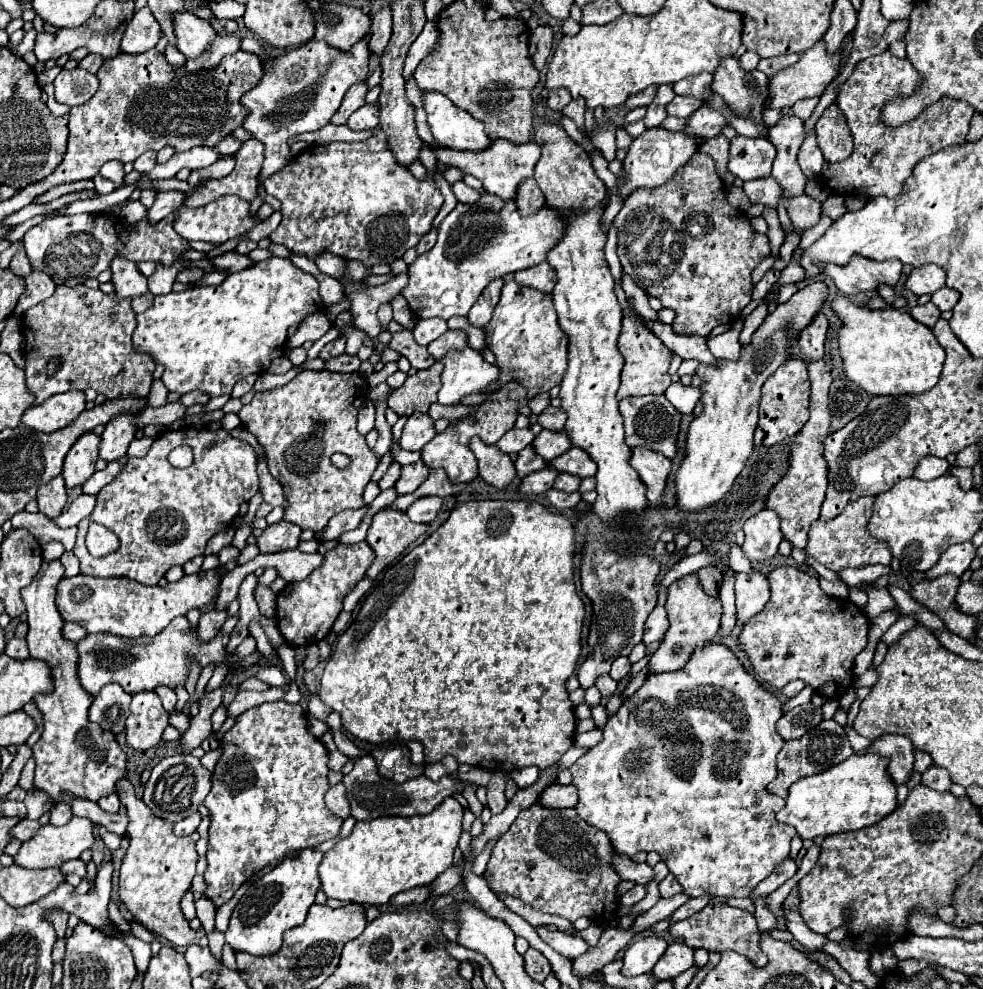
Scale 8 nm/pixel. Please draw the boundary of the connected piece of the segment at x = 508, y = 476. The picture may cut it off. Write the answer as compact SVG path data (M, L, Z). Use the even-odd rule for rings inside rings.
M478 436L470 440L468 448L478 458L478 472L488 484L504 488L512 482L512 478L516 476L516 468L508 454L500 452L496 446L486 446Z

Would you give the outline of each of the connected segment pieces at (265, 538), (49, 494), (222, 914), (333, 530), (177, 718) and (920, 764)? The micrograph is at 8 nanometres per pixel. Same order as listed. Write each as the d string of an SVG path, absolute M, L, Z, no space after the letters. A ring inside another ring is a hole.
M280 520L276 524L270 524L262 536L258 538L258 548L261 553L282 552L282 550L290 550L296 548L300 542L300 528L292 522Z
M56 476L52 482L44 484L40 490L38 490L38 506L40 506L40 512L46 514L48 518L56 518L62 508L66 506L66 486L64 486L64 478L62 476Z
M246 883L242 885L234 894L234 898L230 900L230 902L226 902L226 904L222 904L218 910L216 910L216 928L218 930L222 930L223 933L226 932L226 928L228 928L228 920L230 920L230 914L232 914L236 904L238 904L240 898L246 892L246 888L251 886L250 883Z
M364 506L364 508L360 508L360 510L344 510L344 512L336 514L334 518L330 518L328 526L322 530L322 538L320 538L320 540L340 538L344 532L354 530L354 528L360 524L362 516L366 514L366 508L368 508L368 506Z
M172 710L172 712L170 712L170 718L168 718L168 722L170 722L170 726L178 728L180 732L186 732L186 728L188 728L188 724L190 724L190 718L188 718L186 714L182 714L182 712L176 712L176 710Z
M914 750L914 770L916 772L924 772L928 766L932 766L932 758L926 752Z

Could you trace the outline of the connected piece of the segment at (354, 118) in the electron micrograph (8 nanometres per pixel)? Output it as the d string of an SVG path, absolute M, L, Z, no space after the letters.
M364 104L348 118L350 130L372 130L378 126L378 104Z

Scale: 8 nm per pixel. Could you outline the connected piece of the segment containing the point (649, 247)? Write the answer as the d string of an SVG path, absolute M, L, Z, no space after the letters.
M698 152L692 160L660 188L638 188L624 200L622 210L614 218L618 230L618 258L624 272L646 294L656 296L664 308L676 312L672 330L680 336L706 338L716 324L734 322L740 310L752 300L752 270L770 256L770 242L748 226L744 212L736 210L726 200L726 186L714 170L714 160Z

